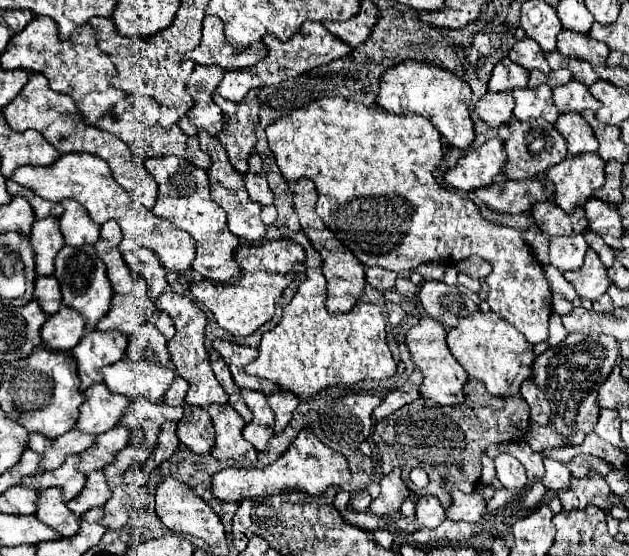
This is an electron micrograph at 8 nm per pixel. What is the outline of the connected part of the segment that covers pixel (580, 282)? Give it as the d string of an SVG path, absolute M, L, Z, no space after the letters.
M588 250L582 268L578 268L576 272L564 272L562 276L574 286L580 298L588 298L592 302L610 286L610 280L606 280L606 268L594 250Z

